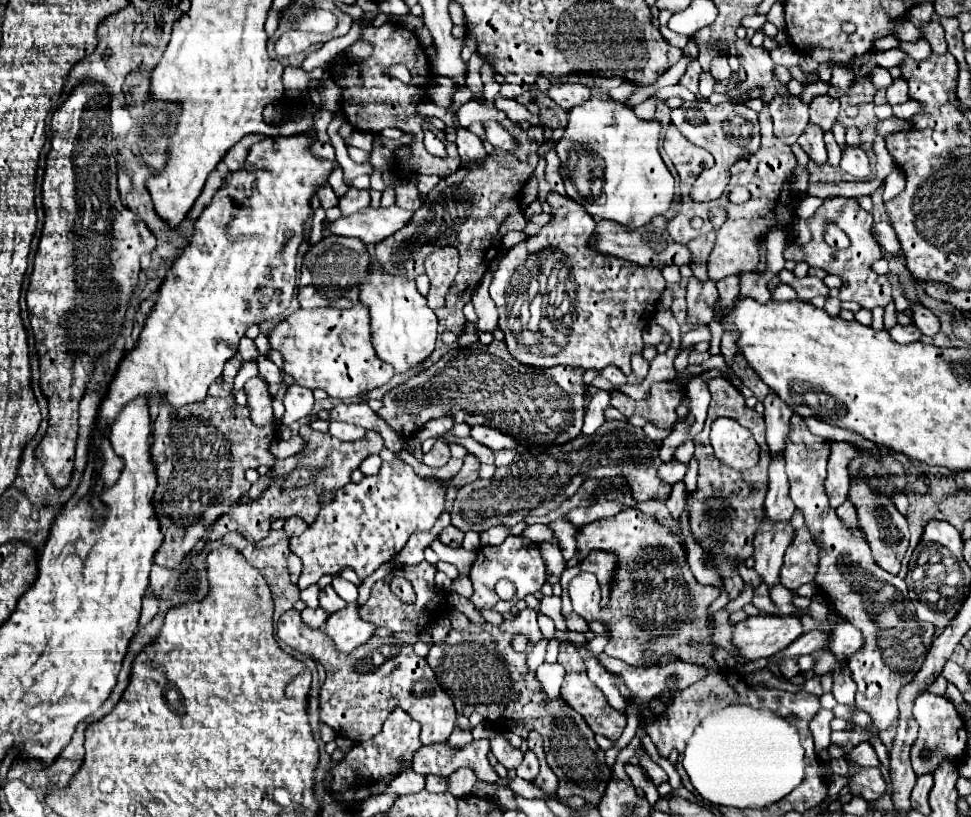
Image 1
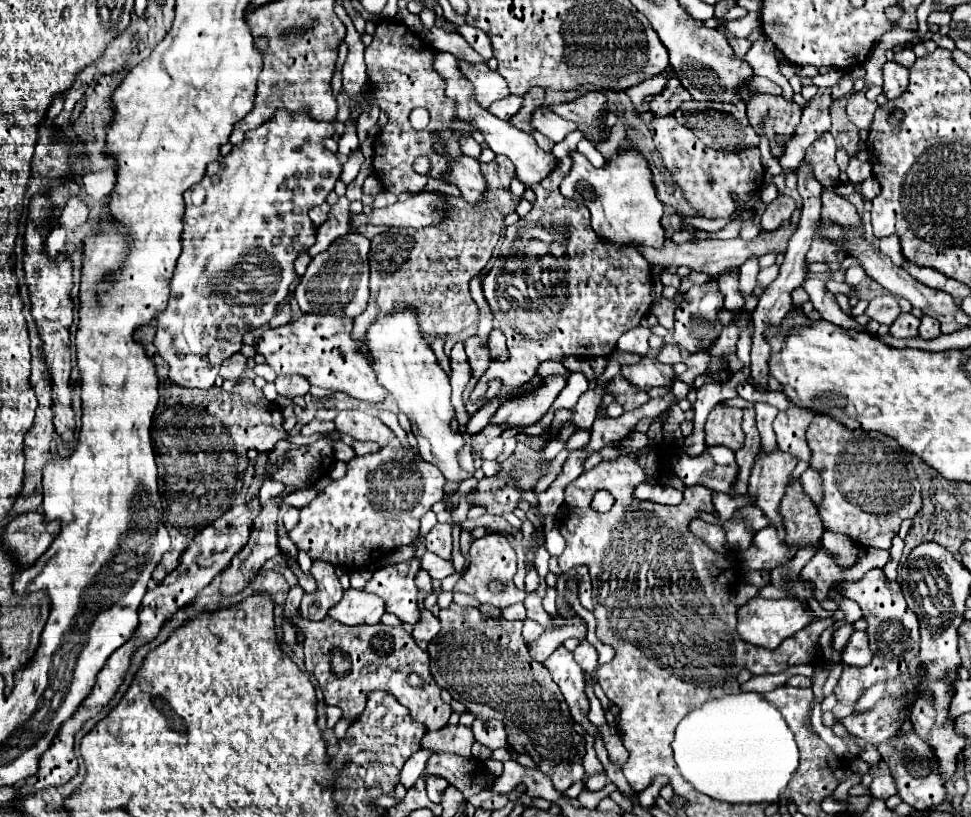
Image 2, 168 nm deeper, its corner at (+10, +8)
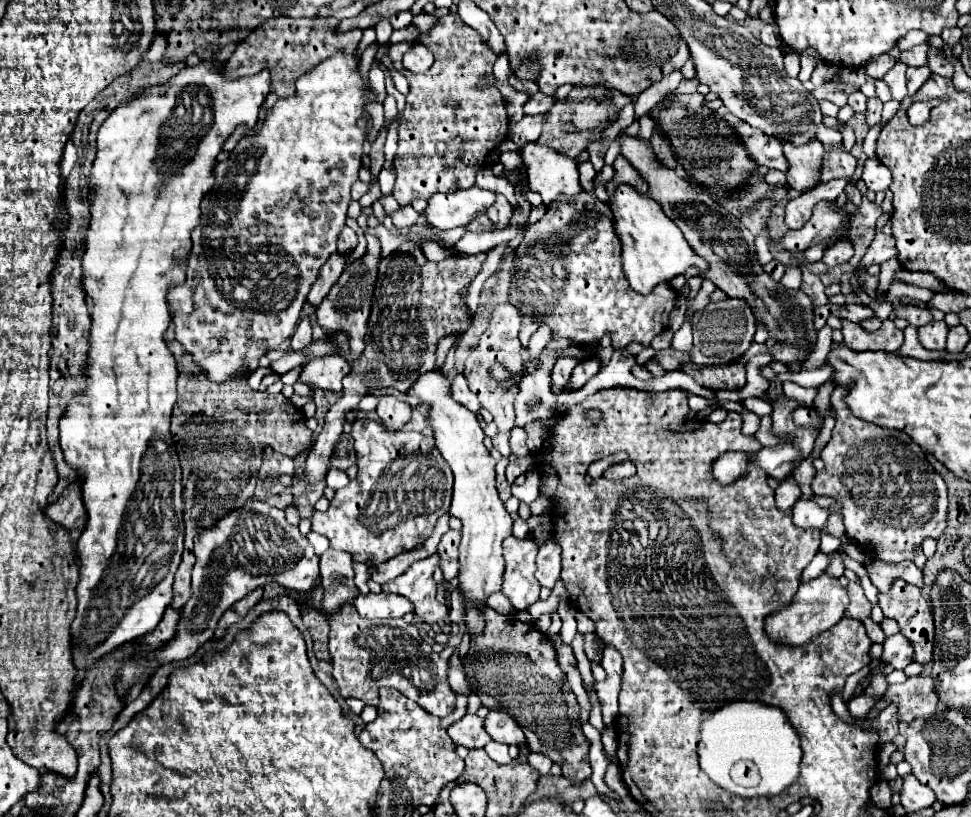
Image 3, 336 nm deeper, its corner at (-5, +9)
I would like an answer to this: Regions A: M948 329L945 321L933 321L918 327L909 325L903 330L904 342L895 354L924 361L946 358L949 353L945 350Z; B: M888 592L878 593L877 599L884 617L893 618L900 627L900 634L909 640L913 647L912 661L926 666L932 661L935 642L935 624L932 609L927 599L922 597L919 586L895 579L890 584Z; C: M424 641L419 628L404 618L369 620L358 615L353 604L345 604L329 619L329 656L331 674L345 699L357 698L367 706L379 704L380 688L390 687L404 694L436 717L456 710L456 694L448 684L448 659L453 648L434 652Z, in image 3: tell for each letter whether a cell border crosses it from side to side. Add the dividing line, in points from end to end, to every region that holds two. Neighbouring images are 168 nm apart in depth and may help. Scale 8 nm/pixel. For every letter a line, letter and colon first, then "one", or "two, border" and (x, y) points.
A: two, border (917, 327), (917, 339), (927, 349), (944, 349)
B: one
C: one

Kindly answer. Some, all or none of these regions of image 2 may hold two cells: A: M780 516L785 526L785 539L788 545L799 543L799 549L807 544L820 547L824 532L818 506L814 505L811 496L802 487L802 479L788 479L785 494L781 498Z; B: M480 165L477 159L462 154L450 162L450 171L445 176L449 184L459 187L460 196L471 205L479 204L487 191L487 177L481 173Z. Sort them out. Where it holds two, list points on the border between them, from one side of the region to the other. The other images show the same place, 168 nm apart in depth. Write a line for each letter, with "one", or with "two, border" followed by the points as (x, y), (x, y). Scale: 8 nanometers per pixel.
A: one
B: one

